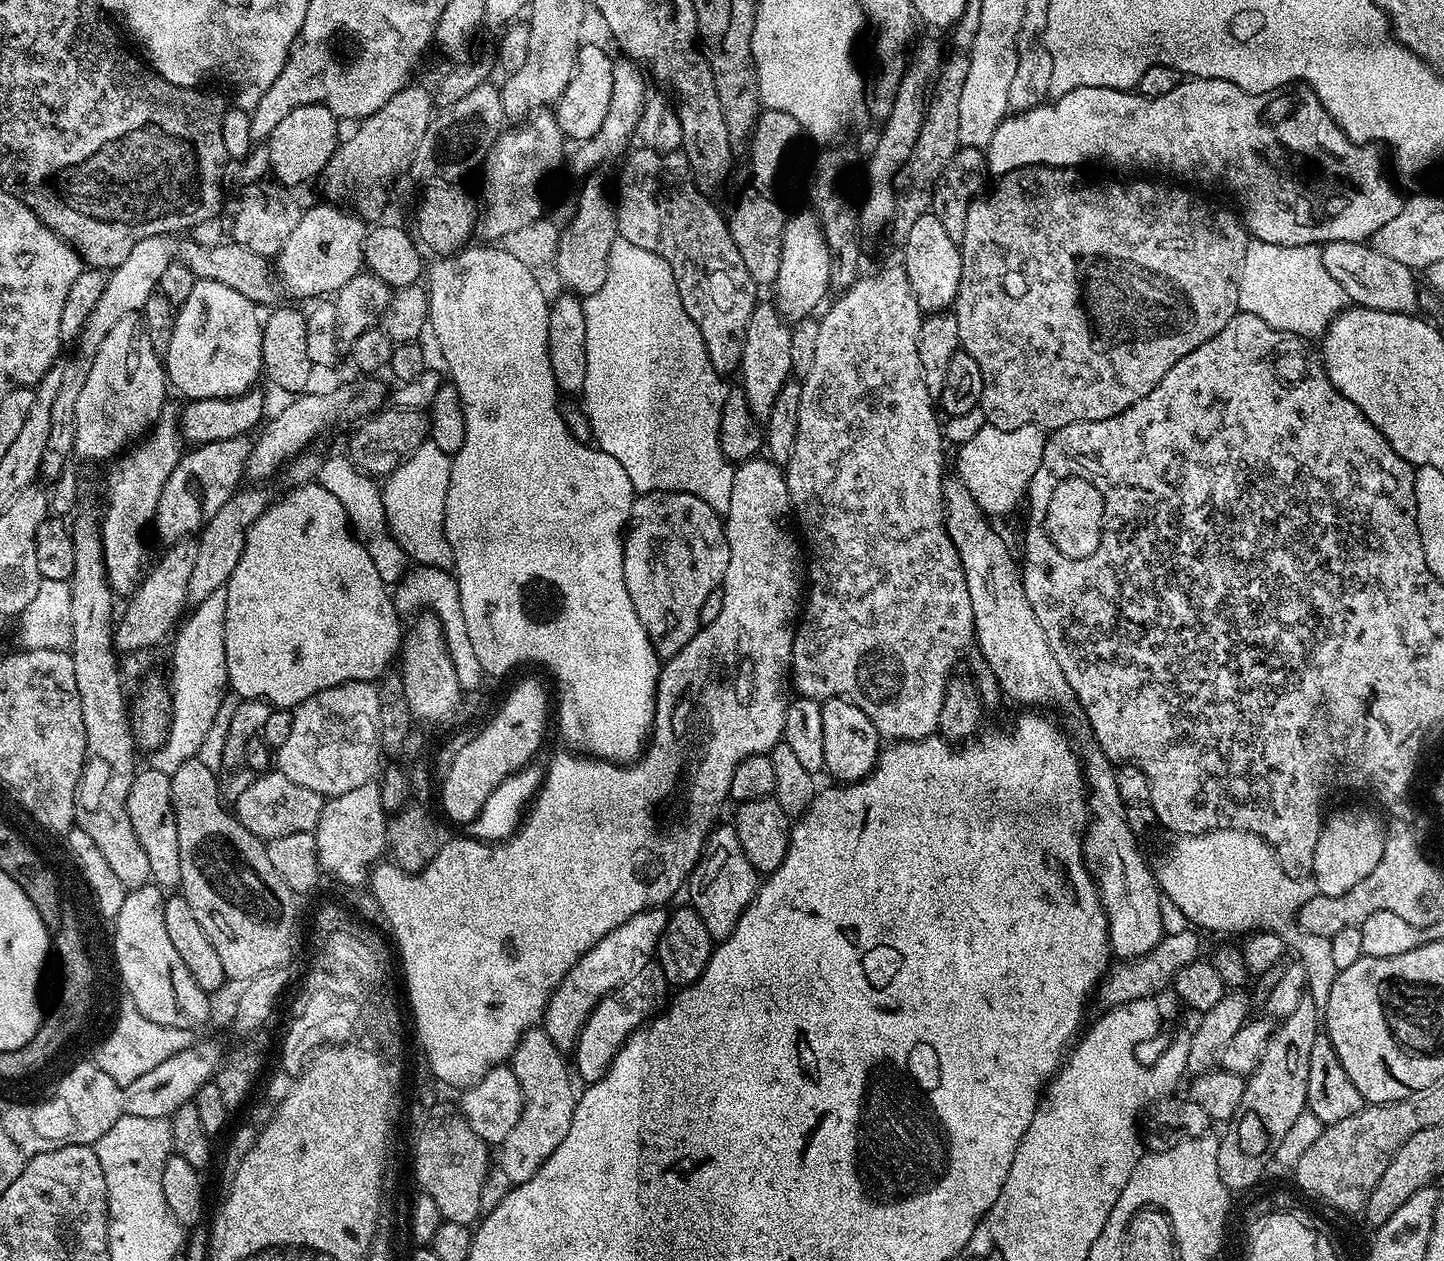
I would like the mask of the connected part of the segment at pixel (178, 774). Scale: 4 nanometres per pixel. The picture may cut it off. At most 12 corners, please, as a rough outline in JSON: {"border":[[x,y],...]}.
{"border":[[182,762],[182,895],[228,980],[291,965],[298,897]]}

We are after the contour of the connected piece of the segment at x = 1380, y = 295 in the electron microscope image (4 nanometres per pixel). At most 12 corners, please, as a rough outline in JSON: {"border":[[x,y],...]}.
{"border":[[1364,242],[1322,263],[1353,305],[1415,313],[1417,273]]}

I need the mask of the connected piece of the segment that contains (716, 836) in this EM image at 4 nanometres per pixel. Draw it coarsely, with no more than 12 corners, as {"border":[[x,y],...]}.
{"border":[[735,827],[708,833],[687,903],[716,942],[756,897]]}

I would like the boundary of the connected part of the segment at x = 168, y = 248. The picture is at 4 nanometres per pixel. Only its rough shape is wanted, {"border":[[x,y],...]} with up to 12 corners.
{"border":[[172,234],[141,235],[109,274],[80,349],[46,408],[43,479],[76,441],[76,403],[106,334],[157,295],[178,254]]}

